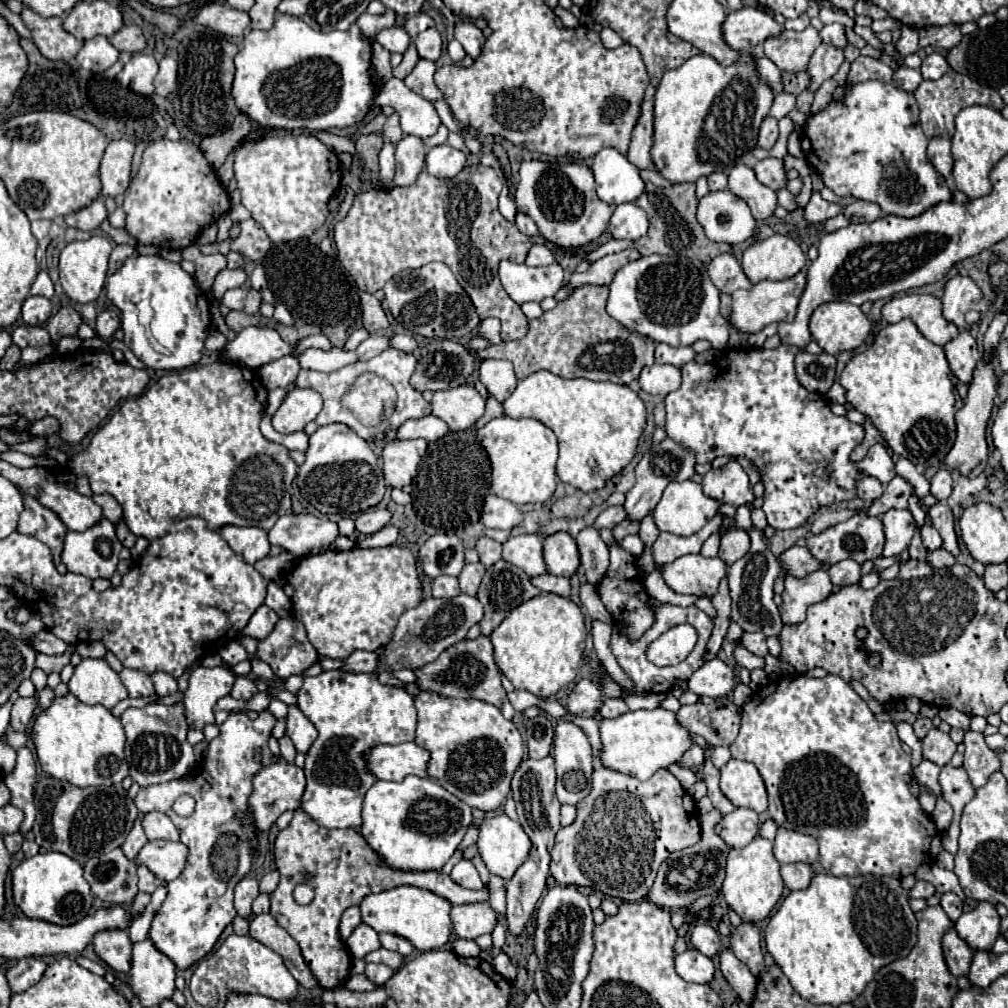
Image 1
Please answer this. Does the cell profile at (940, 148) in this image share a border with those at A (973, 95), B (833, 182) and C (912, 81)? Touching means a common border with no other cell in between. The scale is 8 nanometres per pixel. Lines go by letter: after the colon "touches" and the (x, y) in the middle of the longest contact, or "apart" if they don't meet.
A: touches (941, 136)
B: touches (932, 164)
C: apart

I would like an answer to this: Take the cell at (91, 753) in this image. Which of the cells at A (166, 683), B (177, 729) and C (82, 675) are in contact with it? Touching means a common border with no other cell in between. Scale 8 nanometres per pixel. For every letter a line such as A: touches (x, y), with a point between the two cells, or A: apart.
A: apart
B: touches (124, 745)
C: touches (86, 703)

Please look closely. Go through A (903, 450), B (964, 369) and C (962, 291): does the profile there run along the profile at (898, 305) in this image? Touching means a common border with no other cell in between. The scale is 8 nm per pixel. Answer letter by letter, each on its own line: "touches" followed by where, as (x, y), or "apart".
A: touches (916, 328)
B: touches (951, 338)
C: touches (944, 316)

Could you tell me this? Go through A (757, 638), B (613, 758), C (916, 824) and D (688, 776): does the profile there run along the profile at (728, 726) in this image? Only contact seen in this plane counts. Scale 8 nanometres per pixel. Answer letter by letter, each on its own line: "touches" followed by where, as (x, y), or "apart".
A: apart
B: touches (680, 724)
C: touches (739, 728)
D: apart

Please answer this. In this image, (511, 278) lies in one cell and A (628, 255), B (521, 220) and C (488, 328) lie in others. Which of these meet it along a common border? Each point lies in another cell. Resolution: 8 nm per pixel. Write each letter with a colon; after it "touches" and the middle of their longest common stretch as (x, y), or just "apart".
A: touches (561, 286)
B: apart
C: apart

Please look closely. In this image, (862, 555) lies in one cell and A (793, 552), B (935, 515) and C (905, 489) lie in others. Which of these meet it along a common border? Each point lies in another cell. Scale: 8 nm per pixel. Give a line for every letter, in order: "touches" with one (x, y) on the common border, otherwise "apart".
A: touches (812, 555)
B: apart
C: touches (868, 514)

